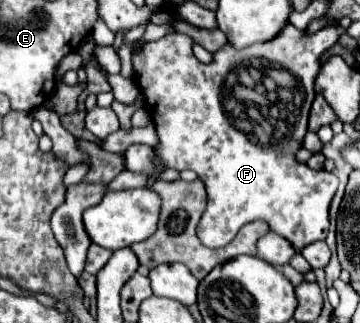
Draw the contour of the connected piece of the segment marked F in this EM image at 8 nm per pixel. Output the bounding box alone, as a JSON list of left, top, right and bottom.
[132,22,342,250]

